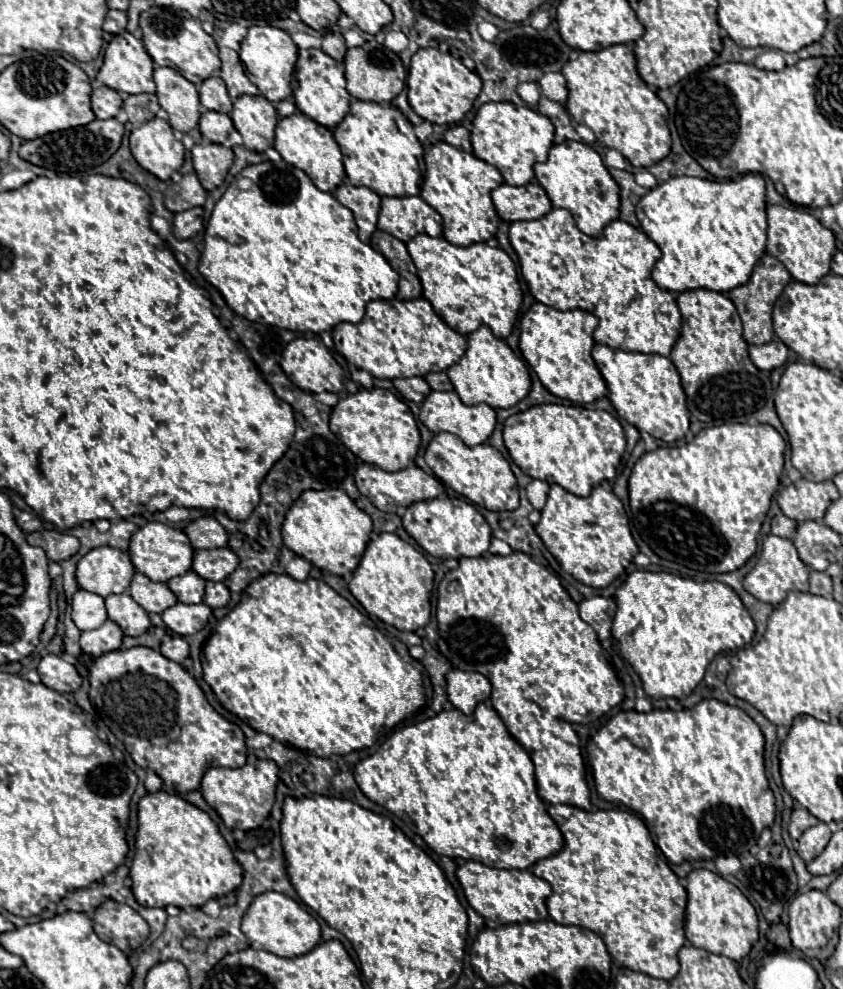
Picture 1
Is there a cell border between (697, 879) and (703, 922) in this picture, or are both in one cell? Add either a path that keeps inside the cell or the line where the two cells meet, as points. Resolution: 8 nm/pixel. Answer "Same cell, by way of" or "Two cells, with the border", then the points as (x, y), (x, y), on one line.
Same cell, by way of (710, 921)

